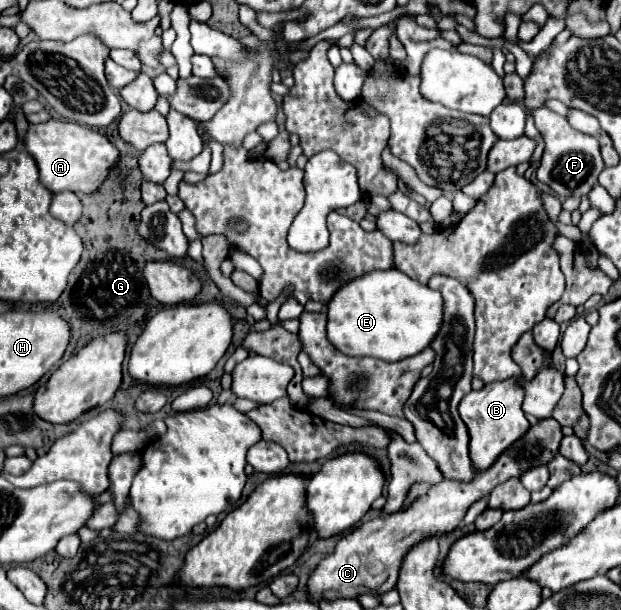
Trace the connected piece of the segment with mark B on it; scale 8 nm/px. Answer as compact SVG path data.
M518 380L490 382L484 384L482 390L472 390L462 398L458 410L470 432L470 458L478 470L490 468L490 464L494 464L494 460L508 448L508 444L524 436L524 432L530 428L530 422L522 412L522 400L524 386Z

